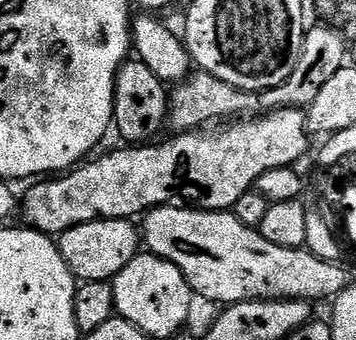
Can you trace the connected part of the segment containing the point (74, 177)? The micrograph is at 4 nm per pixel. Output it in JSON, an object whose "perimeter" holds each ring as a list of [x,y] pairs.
{"perimeter":[[[275,109],[271,113],[237,119],[217,128],[221,127],[222,129],[217,129],[214,133],[185,131],[177,135],[174,141],[162,140],[160,143],[121,147],[125,149],[105,153],[102,157],[94,156],[52,179],[38,180],[34,184],[38,185],[23,197],[24,224],[28,228],[36,229],[38,233],[60,235],[71,227],[79,227],[92,221],[137,219],[148,210],[162,205],[172,205],[176,201],[198,209],[229,211],[236,206],[239,199],[243,199],[245,193],[256,186],[257,180],[264,173],[279,167],[296,166],[297,160],[308,151],[311,140],[307,132],[306,114],[299,109]]]}

